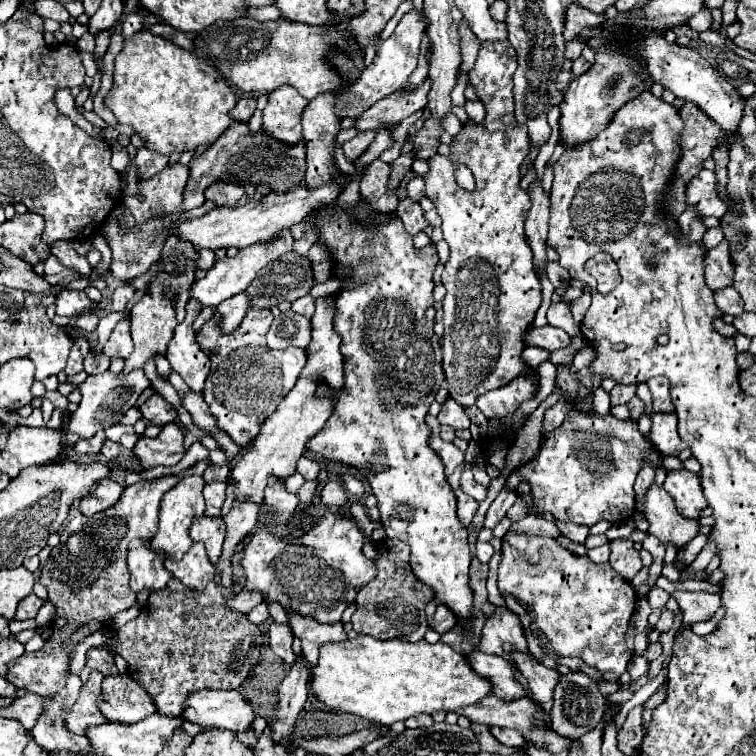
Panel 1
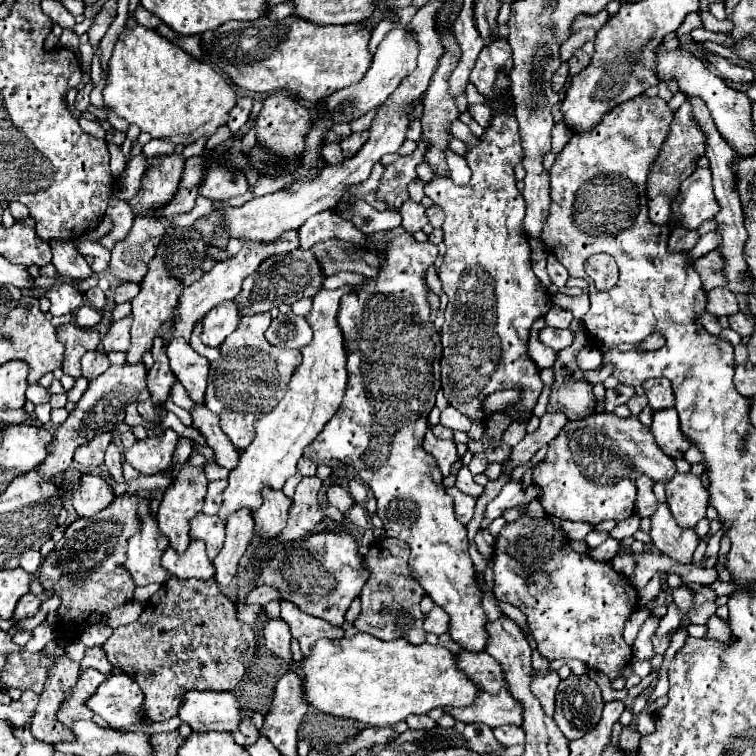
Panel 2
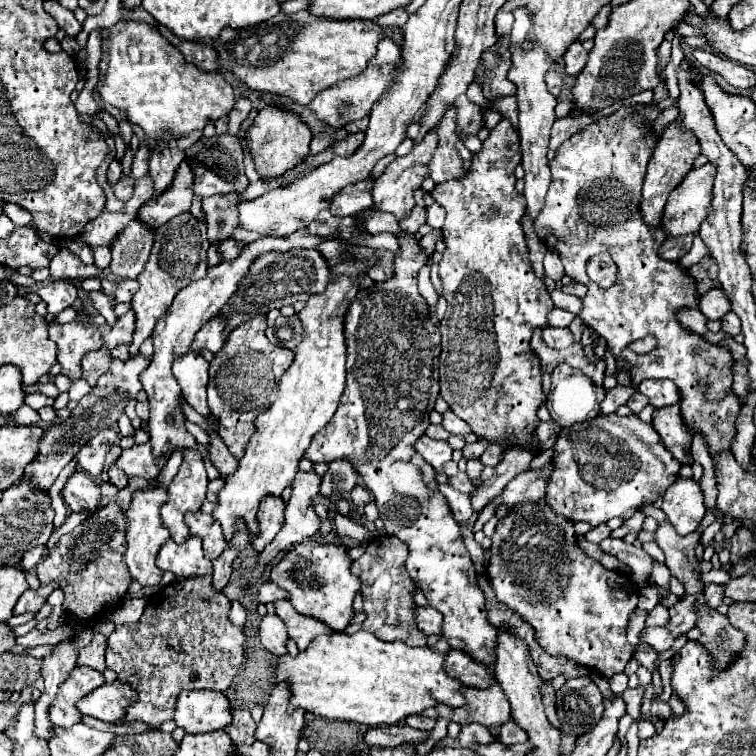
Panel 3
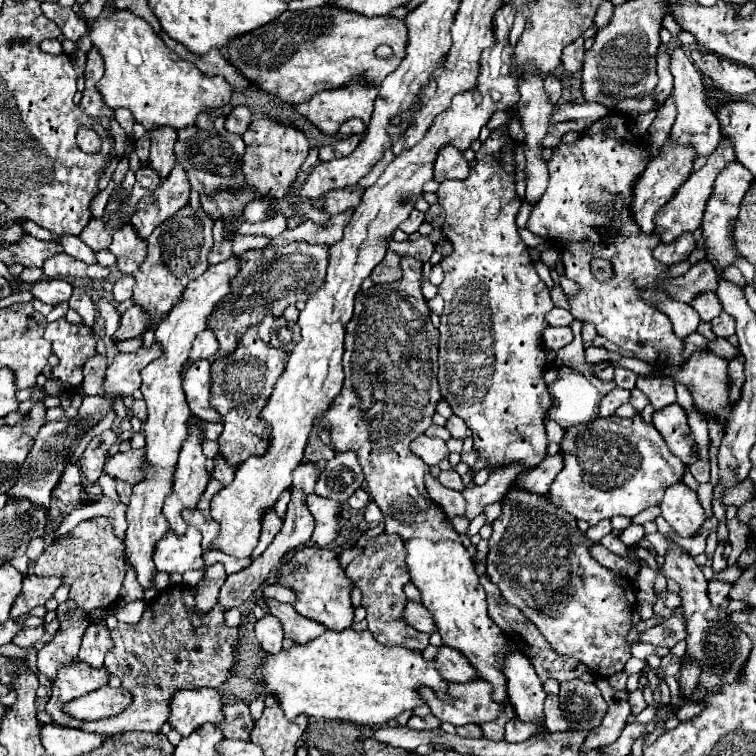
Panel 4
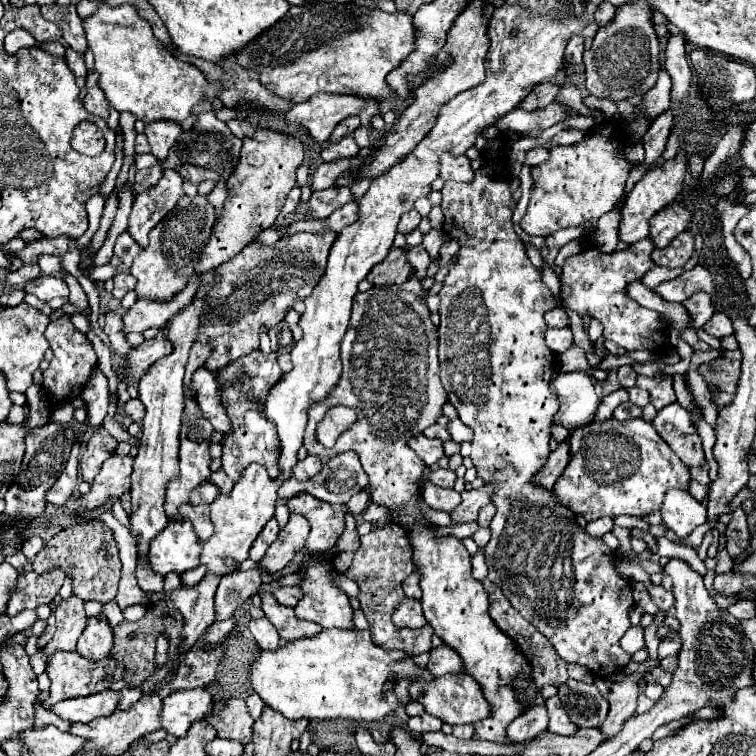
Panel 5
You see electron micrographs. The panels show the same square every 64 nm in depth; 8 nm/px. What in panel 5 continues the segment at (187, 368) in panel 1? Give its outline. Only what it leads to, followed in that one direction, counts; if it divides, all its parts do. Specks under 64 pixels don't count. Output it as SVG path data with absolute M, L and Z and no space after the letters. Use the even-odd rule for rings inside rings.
M204 366L194 374L194 388L198 392L196 400L202 408L202 414L212 422L214 430L222 432L224 436L230 434L232 424L226 414L226 408L222 406L222 388L212 372L208 372Z

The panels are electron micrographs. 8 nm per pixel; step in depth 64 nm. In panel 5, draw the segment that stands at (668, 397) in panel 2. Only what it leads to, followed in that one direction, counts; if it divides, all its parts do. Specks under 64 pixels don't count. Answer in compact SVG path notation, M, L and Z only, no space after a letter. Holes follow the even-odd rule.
M658 374L658 376L638 376L636 384L640 388L646 388L650 392L652 404L656 410L662 410L664 406L676 402L676 394L672 390L672 378L668 374Z

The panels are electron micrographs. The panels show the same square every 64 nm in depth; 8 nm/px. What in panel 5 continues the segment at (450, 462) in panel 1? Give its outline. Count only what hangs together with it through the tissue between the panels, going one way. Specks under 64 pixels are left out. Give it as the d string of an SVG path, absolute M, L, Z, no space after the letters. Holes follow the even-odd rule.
M418 434L418 436L412 436L408 440L408 446L422 458L422 462L426 466L432 466L436 464L442 456L444 456L444 450L442 450L442 440L438 438L426 438L424 434Z

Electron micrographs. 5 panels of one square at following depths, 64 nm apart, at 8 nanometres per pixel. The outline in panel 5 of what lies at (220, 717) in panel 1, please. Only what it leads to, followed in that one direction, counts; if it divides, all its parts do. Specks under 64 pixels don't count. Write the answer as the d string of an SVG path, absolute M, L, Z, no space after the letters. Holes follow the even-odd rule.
M204 688L172 692L162 700L162 728L172 736L182 738L194 720L202 720L210 714L210 704L212 696Z

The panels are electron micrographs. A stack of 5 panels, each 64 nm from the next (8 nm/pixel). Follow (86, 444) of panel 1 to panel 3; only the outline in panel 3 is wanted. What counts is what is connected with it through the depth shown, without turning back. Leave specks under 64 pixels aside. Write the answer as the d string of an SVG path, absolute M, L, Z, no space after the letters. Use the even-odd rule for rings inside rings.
M106 434L94 436L92 438L92 444L80 448L80 452L78 452L78 464L80 464L80 468L86 474L90 474L90 476L98 476L102 472L106 452L110 450L112 444L114 444L114 440L110 442Z

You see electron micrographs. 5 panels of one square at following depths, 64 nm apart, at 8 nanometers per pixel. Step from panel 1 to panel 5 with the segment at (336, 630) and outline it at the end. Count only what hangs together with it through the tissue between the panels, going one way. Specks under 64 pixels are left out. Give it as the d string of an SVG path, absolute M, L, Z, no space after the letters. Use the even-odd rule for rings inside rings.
M258 590L260 598L262 598L262 610L264 610L264 616L272 622L272 626L278 630L280 638L284 640L298 640L302 636L312 636L312 634L318 634L322 628L318 628L318 624L314 622L306 622L306 620L300 620L296 618L294 610L288 608L288 606L282 606L278 604L278 600L266 592L266 590Z

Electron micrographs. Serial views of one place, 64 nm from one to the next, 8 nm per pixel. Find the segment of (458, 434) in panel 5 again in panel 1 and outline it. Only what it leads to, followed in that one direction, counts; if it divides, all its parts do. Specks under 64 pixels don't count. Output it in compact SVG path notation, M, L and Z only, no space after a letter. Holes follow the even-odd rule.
M448 400L448 402L442 406L442 410L440 410L440 414L438 414L438 422L440 422L440 424L448 424L448 426L452 426L454 430L458 430L458 428L468 428L468 426L470 426L470 418L466 416L464 408L460 408L454 400Z

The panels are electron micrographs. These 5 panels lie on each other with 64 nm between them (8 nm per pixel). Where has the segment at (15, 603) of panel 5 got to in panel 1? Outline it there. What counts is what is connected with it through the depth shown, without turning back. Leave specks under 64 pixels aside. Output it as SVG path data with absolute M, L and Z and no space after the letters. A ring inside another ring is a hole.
M30 594L30 596L26 596L26 598L18 604L18 610L16 610L14 618L16 618L16 620L36 618L36 614L38 614L38 610L40 610L40 606L42 606L42 604L44 604L44 602L42 602L42 598L38 598L38 596Z

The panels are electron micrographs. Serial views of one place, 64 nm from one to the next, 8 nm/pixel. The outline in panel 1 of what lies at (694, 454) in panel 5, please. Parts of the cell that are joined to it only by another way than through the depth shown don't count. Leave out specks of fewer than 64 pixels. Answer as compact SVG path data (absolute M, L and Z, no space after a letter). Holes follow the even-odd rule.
M674 412L652 414L652 428L650 428L648 436L654 442L654 446L658 448L658 452L664 456L678 456L684 448L684 442L678 436L676 424L678 424L678 420L676 420Z

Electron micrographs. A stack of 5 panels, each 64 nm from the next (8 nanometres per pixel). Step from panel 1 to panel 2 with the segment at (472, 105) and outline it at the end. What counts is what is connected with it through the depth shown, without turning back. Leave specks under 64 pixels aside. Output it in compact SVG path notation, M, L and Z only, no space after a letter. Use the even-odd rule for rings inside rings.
M474 104L474 106L470 106L470 112L474 112L474 120L476 120L482 128L488 128L490 122L492 122L492 118L494 118L494 114L490 112L490 108L484 106L484 104Z

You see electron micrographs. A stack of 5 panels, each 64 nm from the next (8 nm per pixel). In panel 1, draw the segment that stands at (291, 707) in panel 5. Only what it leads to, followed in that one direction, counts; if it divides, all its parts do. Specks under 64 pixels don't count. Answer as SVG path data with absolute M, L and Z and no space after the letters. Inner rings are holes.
M358 634L358 638L354 640L322 644L318 662L310 666L310 686L316 700L326 704L328 710L356 714L372 724L384 724L384 726L392 726L398 720L408 720L410 716L418 716L424 712L426 714L432 714L436 710L454 712L458 708L476 704L480 698L492 692L490 682L472 672L472 668L466 664L466 656L454 652L448 644L442 642L428 644L424 640L412 644L400 638L376 640L372 636L362 636L362 634Z

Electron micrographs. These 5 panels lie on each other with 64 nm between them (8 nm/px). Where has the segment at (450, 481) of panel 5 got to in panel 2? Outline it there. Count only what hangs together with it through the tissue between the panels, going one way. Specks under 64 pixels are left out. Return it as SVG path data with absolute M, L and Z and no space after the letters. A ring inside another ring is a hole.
M464 466L464 468L458 472L455 486L460 490L460 492L470 494L470 496L474 496L474 498L478 498L478 496L484 492L484 488L482 488L482 486L478 486L478 484L474 482L474 476L470 474L468 466Z

